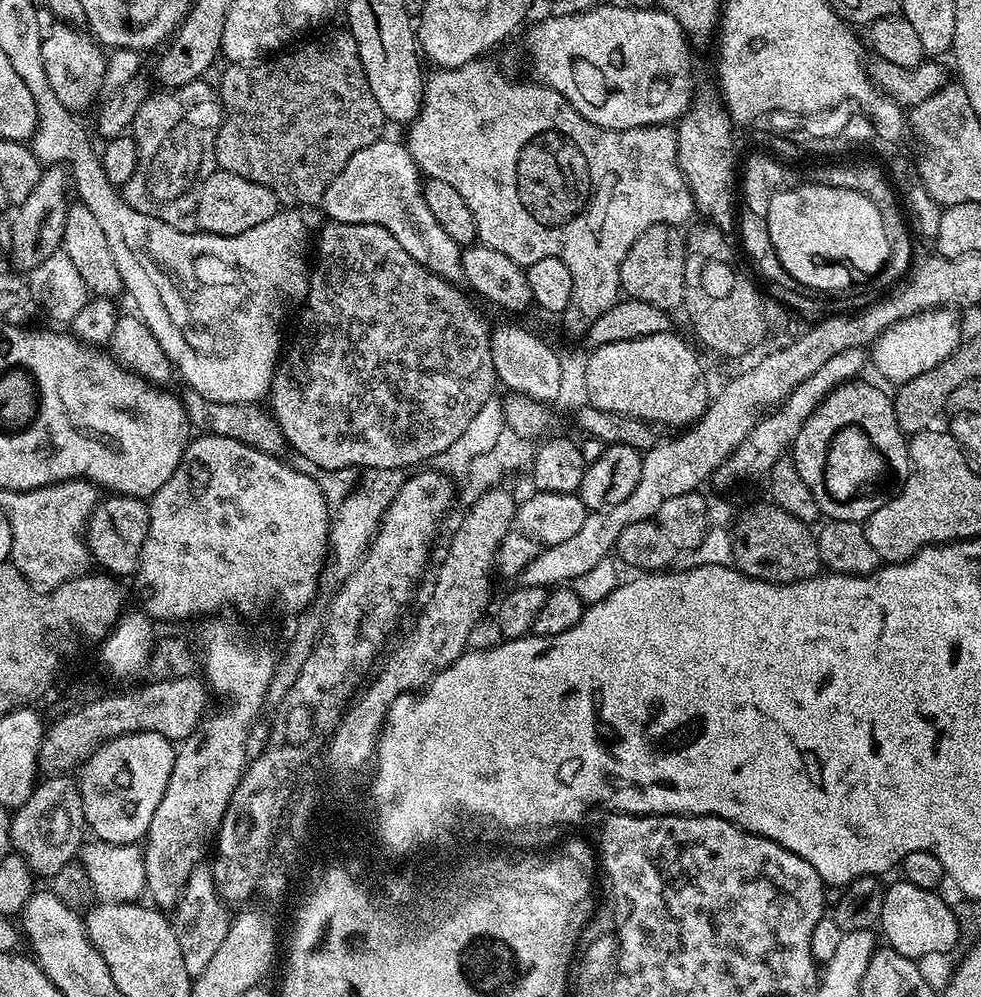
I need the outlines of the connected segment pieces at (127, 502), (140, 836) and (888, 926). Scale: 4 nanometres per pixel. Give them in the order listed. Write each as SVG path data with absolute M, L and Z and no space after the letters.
M108 494L97 503L90 514L86 539L91 559L101 564L105 573L113 577L131 577L140 567L142 542L148 533L148 505L139 496Z
M126 732L103 741L78 768L84 819L91 835L107 844L143 841L150 818L154 818L154 810L158 810L158 802L166 794L166 782L170 782L175 761L173 741L157 732Z
M897 879L897 884L888 884L884 889L882 914L878 921L879 931L884 931L887 947L898 954L920 962L923 956L940 956L961 943L958 922L953 905L930 888L919 888L908 880Z

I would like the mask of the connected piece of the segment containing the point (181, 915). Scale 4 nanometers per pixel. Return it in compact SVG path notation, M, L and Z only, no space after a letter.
M198 866L190 874L188 884L180 895L174 909L174 923L178 934L178 946L182 946L182 962L191 976L198 977L209 965L218 946L228 939L230 908L220 898L216 883L212 880L212 870L208 866Z

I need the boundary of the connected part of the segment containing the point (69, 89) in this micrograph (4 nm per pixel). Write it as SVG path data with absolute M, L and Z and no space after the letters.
M63 22L55 26L57 28L50 30L48 28L44 32L42 42L42 62L46 66L46 78L50 78L50 86L54 94L58 94L58 102L62 102L62 106L73 110L88 108L101 95L105 53L101 45L87 31Z

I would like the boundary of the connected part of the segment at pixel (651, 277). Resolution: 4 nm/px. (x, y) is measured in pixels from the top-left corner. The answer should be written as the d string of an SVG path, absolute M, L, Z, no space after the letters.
M677 225L650 226L650 230L643 232L634 242L634 246L630 246L622 262L620 287L631 299L650 302L665 310L679 309L684 299L687 257L686 236Z

